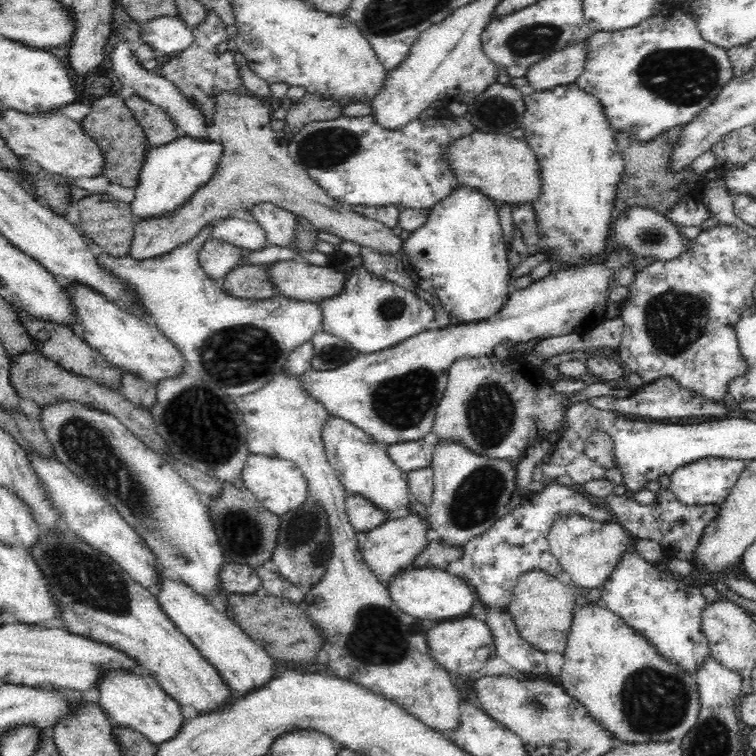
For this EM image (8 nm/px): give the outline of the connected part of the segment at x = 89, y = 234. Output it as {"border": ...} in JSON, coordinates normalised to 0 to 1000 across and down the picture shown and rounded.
{"border":[[[142,257],[114,258],[102,266],[106,279],[106,304],[123,321],[126,329],[147,340],[171,337],[181,292],[175,284],[172,270],[159,267]]]}

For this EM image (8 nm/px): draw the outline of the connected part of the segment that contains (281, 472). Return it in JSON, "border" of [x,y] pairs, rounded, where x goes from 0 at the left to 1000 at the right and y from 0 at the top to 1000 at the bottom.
{"border":[[[331,601],[320,622],[320,634],[324,647],[336,652],[347,669],[366,681],[393,673],[407,659],[406,636],[386,610]]]}

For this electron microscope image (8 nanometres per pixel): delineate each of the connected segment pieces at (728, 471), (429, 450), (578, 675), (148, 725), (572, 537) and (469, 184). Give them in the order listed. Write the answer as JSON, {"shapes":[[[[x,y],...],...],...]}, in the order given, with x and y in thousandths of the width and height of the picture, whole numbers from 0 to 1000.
{"shapes":[[[[934,604],[913,614],[896,619],[888,628],[889,640],[884,648],[894,655],[894,659],[905,669],[921,668],[952,668],[968,649],[978,627],[984,619],[985,610],[979,607]]],[[[569,570],[558,582],[513,589],[512,599],[534,626],[571,616],[574,591],[579,579]]],[[[772,796],[758,807],[745,870],[741,907],[775,934],[780,946],[821,981],[902,978],[925,955],[929,931],[919,890],[881,872],[860,845],[831,828],[820,813],[796,798]]],[[[146,886],[135,897],[134,906],[128,911],[131,913],[130,931],[148,958],[180,966],[190,971],[202,984],[214,985],[233,976],[245,960],[243,942],[238,931],[210,907],[202,894]]],[[[741,676],[724,704],[729,731],[743,754],[751,757],[758,775],[776,780],[794,778],[812,751],[820,731],[833,720],[836,708],[813,688],[787,689],[780,681]]],[[[627,171],[619,177],[595,184],[585,193],[583,208],[595,226],[601,229],[602,239],[607,246],[632,251],[652,266],[672,267],[675,271],[683,267],[706,267],[713,258],[713,220],[706,201],[697,189],[694,181],[684,184],[675,177],[642,176]]]]}

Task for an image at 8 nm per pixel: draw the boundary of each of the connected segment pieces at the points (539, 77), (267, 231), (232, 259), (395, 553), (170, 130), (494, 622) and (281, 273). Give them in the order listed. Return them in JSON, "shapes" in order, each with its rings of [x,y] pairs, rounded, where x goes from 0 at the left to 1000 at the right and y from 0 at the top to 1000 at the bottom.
{"shapes":[[[[775,52],[755,57],[701,87],[698,107],[704,119],[725,119],[733,114],[757,111],[770,98],[775,82]]],[[[357,267],[343,269],[331,278],[331,290],[337,291],[349,306],[352,324],[385,328],[389,320],[390,283]]],[[[279,316],[270,323],[262,345],[280,369],[294,372],[317,351],[317,344],[325,335],[315,325]]],[[[550,677],[533,685],[519,685],[491,702],[472,704],[476,730],[484,746],[497,758],[503,770],[511,771],[529,753],[545,747],[549,738],[569,720],[566,714],[569,692]]],[[[177,123],[167,130],[167,138],[190,168],[198,194],[217,193],[238,183],[225,155],[200,135]]],[[[661,804],[642,807],[640,821],[652,833],[656,866],[690,890],[709,892],[712,897],[721,896],[717,892],[726,892],[722,865],[687,840],[676,812]]],[[[402,344],[365,345],[357,349],[357,364],[373,390],[413,399],[452,389],[460,372],[450,357],[406,349]]]]}

